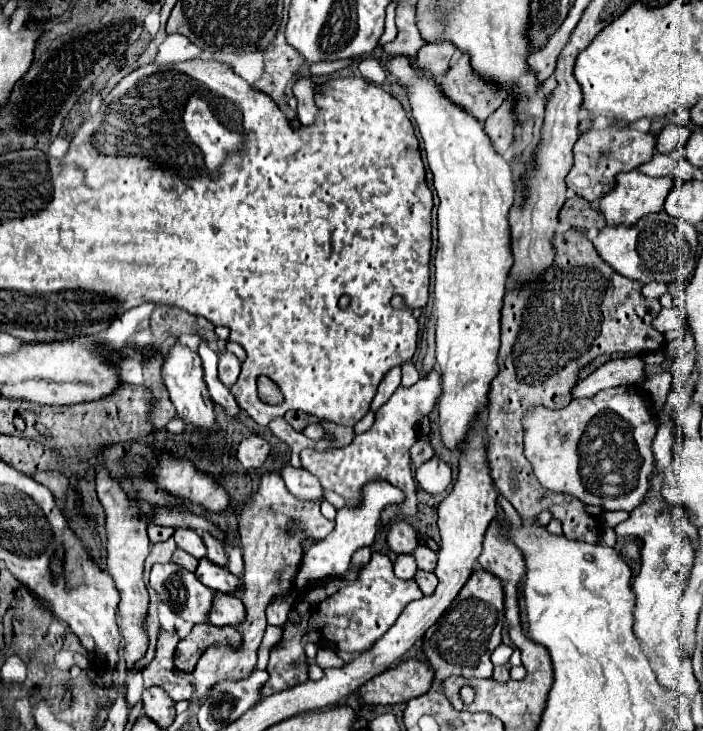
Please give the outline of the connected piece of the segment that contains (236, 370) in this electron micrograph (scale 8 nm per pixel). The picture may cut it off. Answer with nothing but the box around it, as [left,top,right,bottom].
[218,352,240,386]

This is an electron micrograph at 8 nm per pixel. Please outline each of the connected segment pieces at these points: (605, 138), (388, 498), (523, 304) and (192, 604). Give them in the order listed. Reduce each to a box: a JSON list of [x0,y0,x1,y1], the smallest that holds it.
[[566,124,656,202],[296,480,404,590],[488,228,666,544],[150,562,214,624]]

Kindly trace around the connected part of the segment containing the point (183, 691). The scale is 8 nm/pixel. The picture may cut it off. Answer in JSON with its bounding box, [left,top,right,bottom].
[142,630,194,702]

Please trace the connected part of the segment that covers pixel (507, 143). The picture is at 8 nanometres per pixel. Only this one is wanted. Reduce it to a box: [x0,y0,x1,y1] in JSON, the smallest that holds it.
[484,100,514,154]

